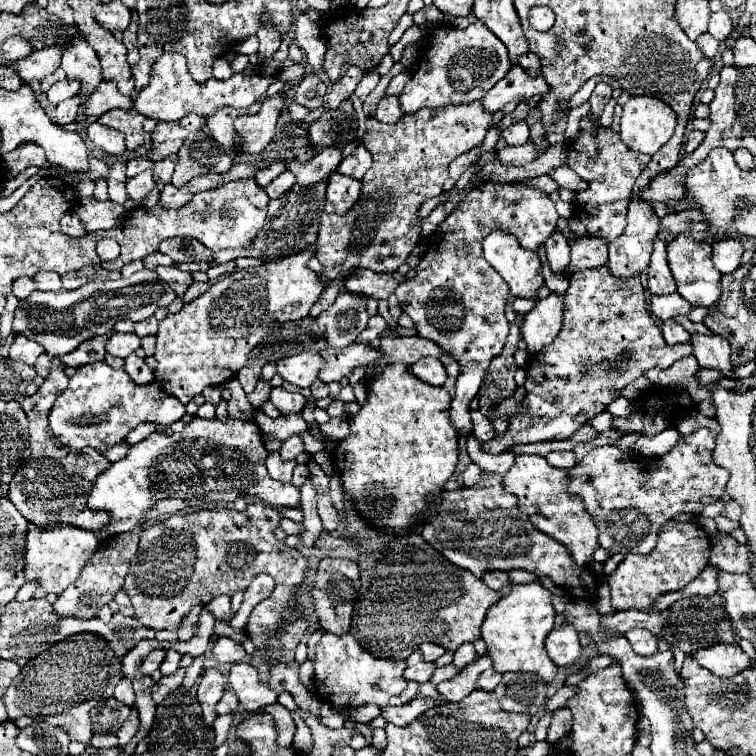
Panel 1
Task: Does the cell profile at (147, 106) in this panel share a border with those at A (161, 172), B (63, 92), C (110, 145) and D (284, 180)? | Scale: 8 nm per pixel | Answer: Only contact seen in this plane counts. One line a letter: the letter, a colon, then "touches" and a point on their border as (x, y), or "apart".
A: apart
B: apart
C: apart
D: apart

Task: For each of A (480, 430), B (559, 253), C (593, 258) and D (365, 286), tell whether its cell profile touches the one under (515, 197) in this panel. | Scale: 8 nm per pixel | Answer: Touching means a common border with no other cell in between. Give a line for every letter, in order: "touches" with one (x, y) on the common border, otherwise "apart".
A: touches (471, 420)
B: touches (546, 238)
C: apart
D: touches (400, 284)

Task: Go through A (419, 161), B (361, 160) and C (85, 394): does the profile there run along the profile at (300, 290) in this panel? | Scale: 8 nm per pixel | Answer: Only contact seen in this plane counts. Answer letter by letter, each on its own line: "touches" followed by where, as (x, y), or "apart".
A: touches (320, 280)
B: apart
C: touches (168, 392)

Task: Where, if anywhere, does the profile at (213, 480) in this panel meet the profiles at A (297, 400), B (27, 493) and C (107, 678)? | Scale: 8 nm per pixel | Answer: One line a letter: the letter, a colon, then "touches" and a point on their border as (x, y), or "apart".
A: apart
B: touches (98, 510)
C: apart

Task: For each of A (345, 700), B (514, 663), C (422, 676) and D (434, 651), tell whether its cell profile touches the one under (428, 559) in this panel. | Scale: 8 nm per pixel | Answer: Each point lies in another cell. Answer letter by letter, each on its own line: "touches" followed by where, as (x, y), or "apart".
A: touches (370, 652)
B: touches (485, 615)
C: touches (410, 654)
D: touches (434, 643)

